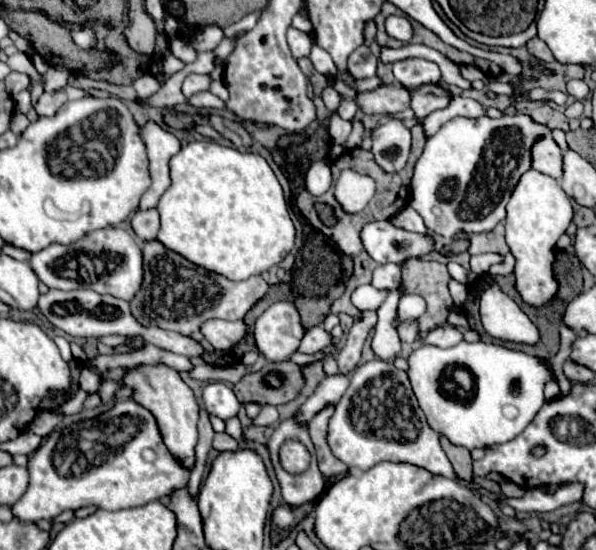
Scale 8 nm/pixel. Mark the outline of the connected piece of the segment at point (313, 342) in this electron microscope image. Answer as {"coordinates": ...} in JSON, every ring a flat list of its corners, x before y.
{"coordinates":[[316,325,308,331,308,343,302,343,298,353,316,353,330,345,330,335,324,331,322,325]]}

